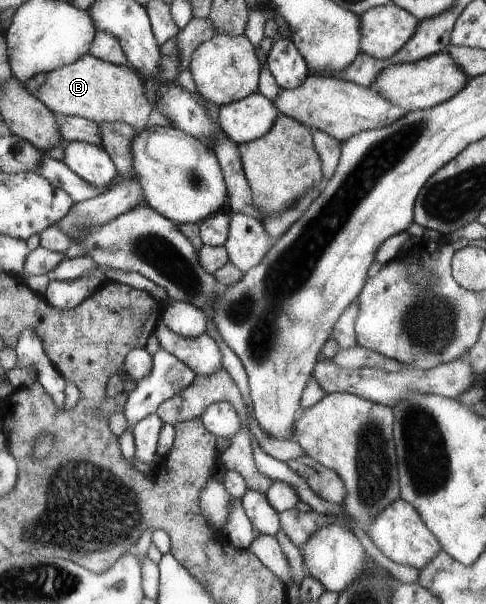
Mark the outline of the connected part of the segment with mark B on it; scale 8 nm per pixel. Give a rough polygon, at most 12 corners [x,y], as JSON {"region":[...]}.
{"region":[[86,54],[24,85],[53,113],[141,131],[135,69]]}

